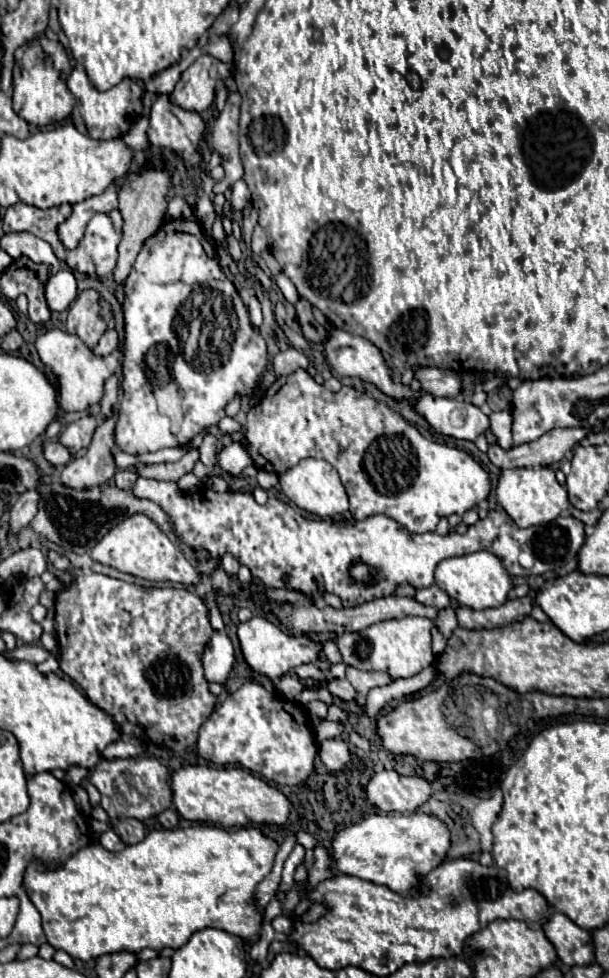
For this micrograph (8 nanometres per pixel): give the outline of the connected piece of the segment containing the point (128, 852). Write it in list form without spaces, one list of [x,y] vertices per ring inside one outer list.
[[[193,825],[193,827],[187,827],[187,829],[155,829],[151,831],[141,843],[137,845],[129,845],[125,847],[123,851],[119,853],[109,853],[103,849],[101,843],[89,843],[87,847],[79,849],[77,853],[73,853],[63,865],[51,865],[51,867],[45,867],[45,863],[41,859],[31,859],[29,861],[29,867],[23,875],[23,887],[25,887],[25,893],[29,895],[31,903],[37,907],[37,911],[41,913],[41,919],[43,919],[43,931],[45,931],[45,937],[47,941],[55,947],[55,949],[61,949],[65,953],[69,953],[73,959],[81,959],[81,961],[89,961],[89,959],[97,959],[101,955],[107,955],[107,953],[117,953],[117,951],[131,951],[131,953],[139,953],[143,951],[145,947],[151,947],[151,949],[163,949],[163,947],[171,947],[171,949],[179,949],[187,943],[187,939],[191,939],[191,935],[195,931],[201,931],[205,927],[215,927],[215,929],[223,929],[227,933],[233,933],[237,937],[243,937],[243,939],[249,939],[249,941],[257,941],[259,939],[259,929],[261,929],[261,921],[263,921],[263,915],[251,905],[251,897],[253,897],[253,891],[257,887],[257,883],[271,871],[273,867],[273,857],[277,853],[279,845],[265,837],[259,829],[255,827],[243,827],[243,829],[233,829],[233,831],[227,831],[227,829],[219,829],[219,827],[207,827],[207,825]]]

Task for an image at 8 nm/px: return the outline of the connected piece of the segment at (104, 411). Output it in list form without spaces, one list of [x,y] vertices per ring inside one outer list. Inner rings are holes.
[[[113,373],[105,381],[105,395],[101,399],[101,417],[107,417],[111,413],[111,407],[117,403],[117,399],[119,399],[119,375]]]

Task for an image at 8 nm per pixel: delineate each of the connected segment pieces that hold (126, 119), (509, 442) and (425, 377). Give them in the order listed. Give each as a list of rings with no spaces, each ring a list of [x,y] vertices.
[[[77,65],[71,71],[71,75],[67,77],[67,87],[75,95],[77,107],[81,111],[83,121],[87,125],[87,131],[89,131],[89,135],[93,139],[117,139],[117,137],[123,137],[129,131],[129,127],[141,117],[143,89],[131,79],[123,79],[119,85],[115,85],[109,91],[97,91],[89,83],[89,79],[85,75],[85,69],[81,65]]]
[[[509,411],[491,413],[489,421],[491,421],[491,431],[497,437],[497,445],[501,449],[505,449],[505,451],[511,449],[511,447],[515,447],[513,437],[511,437],[511,417],[509,417]]]
[[[423,367],[415,371],[423,389],[435,397],[457,397],[461,393],[461,377],[455,371],[439,367]]]

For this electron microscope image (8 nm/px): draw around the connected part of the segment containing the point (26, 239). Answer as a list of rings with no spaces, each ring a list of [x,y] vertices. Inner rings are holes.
[[[9,233],[1,237],[1,249],[7,251],[13,259],[29,257],[33,263],[45,263],[49,267],[49,275],[55,275],[59,267],[59,259],[53,253],[51,245],[43,239],[37,239],[31,233]]]

